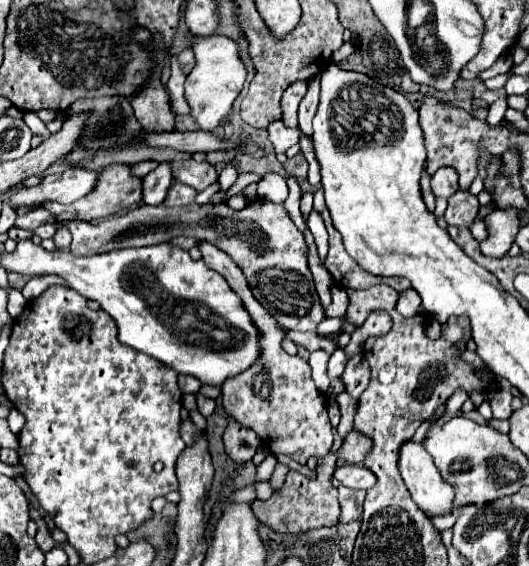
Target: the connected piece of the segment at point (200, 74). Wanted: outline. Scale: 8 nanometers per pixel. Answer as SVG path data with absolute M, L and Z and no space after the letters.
M188 34L188 42L190 48L194 50L196 64L192 72L186 76L184 98L190 106L190 116L194 118L198 130L214 132L218 126L222 126L228 120L232 112L232 104L242 92L242 86L246 82L246 66L240 58L238 44L228 36L218 34L218 36L204 38L196 34Z

